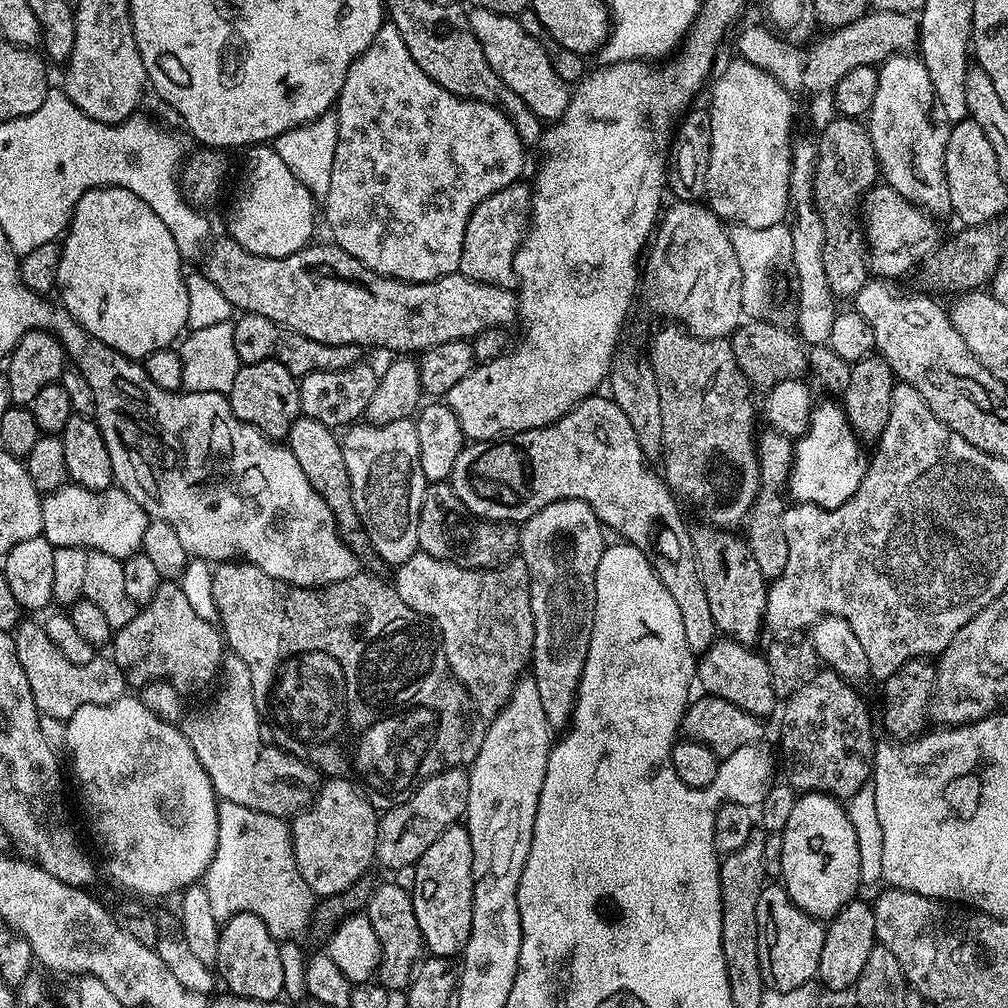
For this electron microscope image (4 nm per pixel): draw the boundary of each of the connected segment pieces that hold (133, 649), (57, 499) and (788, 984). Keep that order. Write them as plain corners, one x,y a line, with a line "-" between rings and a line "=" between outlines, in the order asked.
174,580
163,581
158,590
154,590
152,600
137,611
126,626
115,629
110,645
110,658
122,670
124,683
129,689
139,690
156,680
166,680
173,684
181,694
189,694
195,688
204,688
212,679
217,679
226,655
226,641
221,629
213,621
207,621
197,615
190,606
189,599
183,593
183,586
=
67,483
56,492
49,492
40,501
42,506
42,535
49,540
54,548
76,547
102,554
112,555
117,560
123,561
128,556
137,555
142,546
142,534
146,534
149,515
130,494
126,494
119,486
107,488
105,492
91,492
80,488
74,483
=
765,883
762,894
758,894
758,958
765,988
785,992
794,990
794,986
813,983
818,976
818,958
822,958
824,930
825,925
817,917
806,914
792,901
783,883

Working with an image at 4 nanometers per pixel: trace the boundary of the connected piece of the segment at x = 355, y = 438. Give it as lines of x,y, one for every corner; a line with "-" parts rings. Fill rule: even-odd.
411,419
389,424
357,422
344,434
342,451
346,470
350,470
350,486
360,525
385,565
407,565
420,546
418,518
422,514
426,487
415,423

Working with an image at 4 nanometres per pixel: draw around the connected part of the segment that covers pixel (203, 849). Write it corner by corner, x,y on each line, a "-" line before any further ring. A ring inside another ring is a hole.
126,694
118,702
113,704
105,704
103,706
93,706
90,708
83,708
82,710
74,710
74,714
63,725
64,728
64,740
68,743
68,752
72,755
72,772
76,775
76,780
80,783
80,796
84,799
84,808
88,811
88,824
92,827
92,832
96,835
96,840
100,843
100,848
104,851
104,868
112,875
112,880
120,888
125,888
125,893
135,894
140,898
149,898
148,896
168,896
179,893
185,888
189,888
194,883
203,881
206,870
210,866
210,862
214,858
214,850
218,846
218,797
214,786
210,782
210,778
206,774
206,770
202,770
202,762
198,762
198,754
194,754
194,750
190,746
190,742
185,738
183,731
175,724
167,724
166,721
160,720
158,714
154,714
150,710
144,708
144,704
135,695

